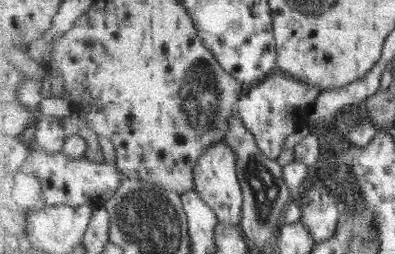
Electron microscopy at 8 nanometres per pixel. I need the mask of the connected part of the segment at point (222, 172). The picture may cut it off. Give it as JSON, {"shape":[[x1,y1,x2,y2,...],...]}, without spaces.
{"shape":[[226,141,214,142,206,148,195,169,195,191,218,214,218,221,240,227,242,219,242,187,238,177,238,156]]}

